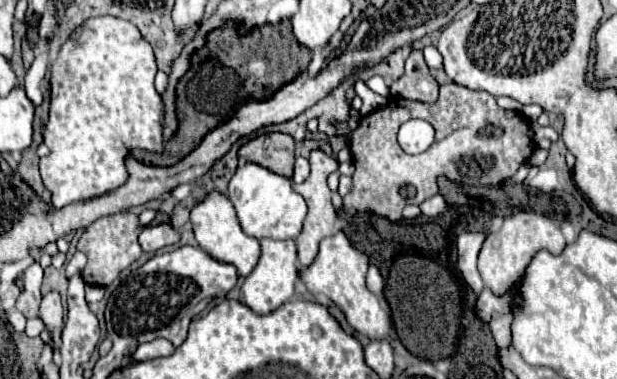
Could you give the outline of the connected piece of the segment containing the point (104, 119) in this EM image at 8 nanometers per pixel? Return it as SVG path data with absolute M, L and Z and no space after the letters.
M89 18L63 44L57 60L49 64L49 122L43 130L43 142L49 146L49 156L41 158L41 180L53 194L53 208L65 208L73 202L103 196L127 182L129 174L125 158L131 150L143 148L149 152L163 152L163 118L165 106L153 80L157 74L155 54L141 32L121 18Z

